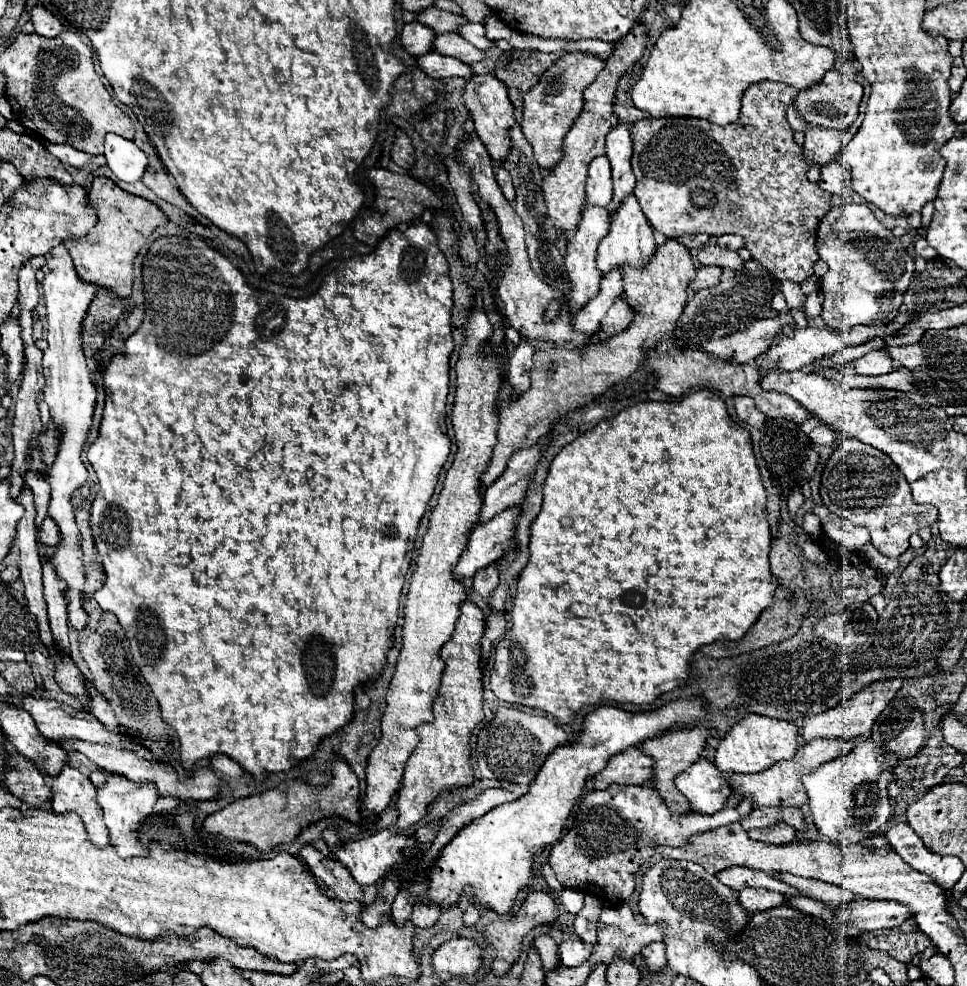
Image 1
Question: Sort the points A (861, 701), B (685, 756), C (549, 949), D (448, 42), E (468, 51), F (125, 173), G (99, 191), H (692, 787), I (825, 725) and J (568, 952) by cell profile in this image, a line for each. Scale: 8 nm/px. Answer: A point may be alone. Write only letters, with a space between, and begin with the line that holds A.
A I
B
C
D E
F
G
H
J

